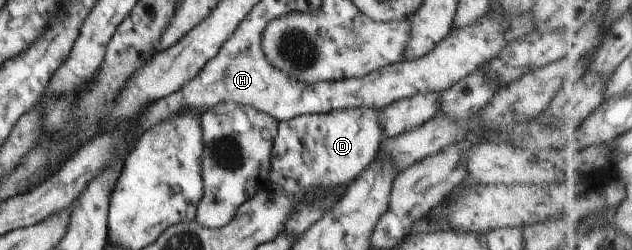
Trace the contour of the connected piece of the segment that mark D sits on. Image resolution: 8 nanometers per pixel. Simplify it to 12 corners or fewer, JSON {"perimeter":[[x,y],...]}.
{"perimeter":[[377,110],[277,121],[269,191],[350,183],[383,138]]}

